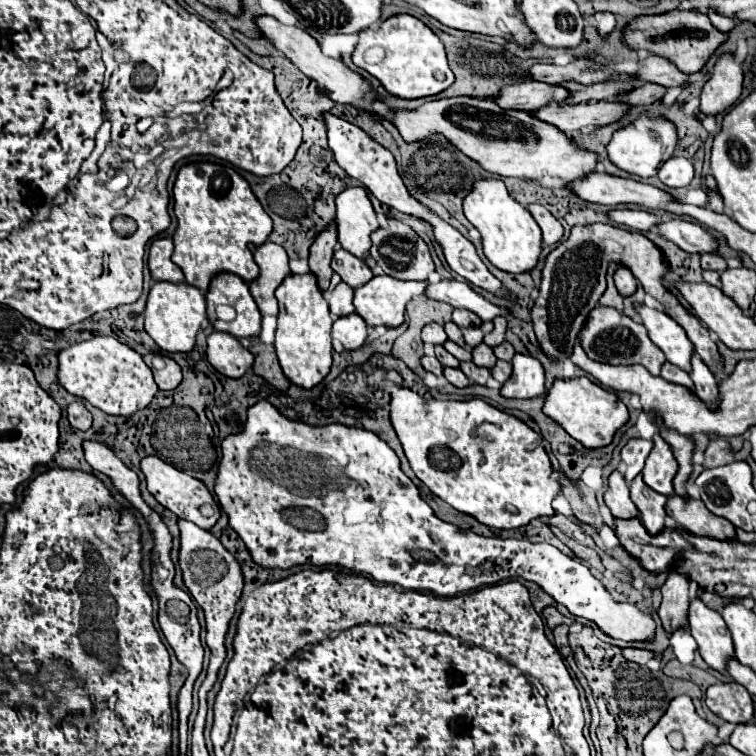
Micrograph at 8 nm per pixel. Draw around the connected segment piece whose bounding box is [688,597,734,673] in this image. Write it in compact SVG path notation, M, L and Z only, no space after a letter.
M694 597L688 609L690 633L698 643L702 659L712 667L724 673L726 659L734 657L732 637L722 619L722 615L710 609L702 599Z

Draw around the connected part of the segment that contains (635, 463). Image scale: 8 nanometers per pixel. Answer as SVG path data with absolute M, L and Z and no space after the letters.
M642 437L628 439L628 443L624 445L624 449L622 449L622 461L626 463L624 479L626 479L628 483L642 471L644 461L646 461L650 449L652 449L652 441L642 439Z

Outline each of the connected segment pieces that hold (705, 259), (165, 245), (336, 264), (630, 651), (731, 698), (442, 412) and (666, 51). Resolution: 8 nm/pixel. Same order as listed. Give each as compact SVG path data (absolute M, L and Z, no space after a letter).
M702 253L702 269L712 269L712 271L722 273L722 271L728 269L728 265L726 265L726 261L724 261L720 255L716 255L716 253L710 253L710 255Z
M160 237L160 239L154 239L152 245L150 245L150 255L148 255L148 267L150 267L150 273L152 273L152 279L154 281L174 281L174 283L180 283L184 281L184 275L182 275L182 269L178 265L172 263L170 255L172 255L172 239L170 237Z
M338 249L334 253L332 269L342 277L342 281L346 281L354 289L362 287L372 277L372 271L366 265L366 261L352 255L352 253L348 253L348 251L344 251L344 249Z
M626 647L622 651L622 655L628 659L628 661L634 661L634 663L642 663L646 665L650 659L656 657L654 651L646 651L646 649L636 649L636 647Z
M714 683L706 691L706 705L712 713L722 717L728 723L746 723L752 721L754 701L752 695L738 683Z
M398 387L390 397L390 421L414 475L456 511L468 513L494 529L518 529L528 525L532 519L554 515L550 503L558 497L560 483L552 479L554 467L544 449L542 435L522 419L488 405L480 397L468 401L438 401L424 399L410 387Z
M668 11L660 15L640 15L628 21L622 31L622 41L626 47L634 51L648 51L670 59L682 73L696 73L702 69L706 59L714 53L714 49L726 39L726 33L720 33L710 25L708 15L698 11Z

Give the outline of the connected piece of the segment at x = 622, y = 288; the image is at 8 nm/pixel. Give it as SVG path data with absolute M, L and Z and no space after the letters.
M618 265L616 273L614 273L614 283L616 283L620 295L624 295L624 297L628 297L636 291L636 279L632 277L632 271L626 269L624 265Z

